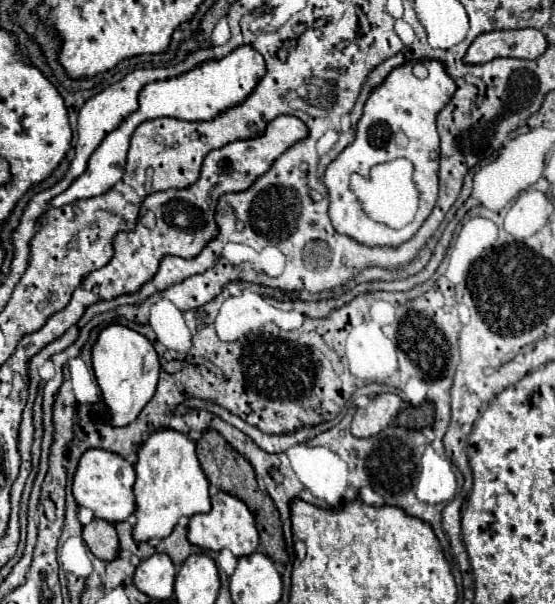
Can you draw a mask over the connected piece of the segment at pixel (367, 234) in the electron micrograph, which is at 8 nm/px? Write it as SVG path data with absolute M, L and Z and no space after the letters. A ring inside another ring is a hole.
M425 61L425 67L429 75L425 79L417 79L411 71L411 63L405 63L397 69L393 69L385 83L377 87L369 101L365 103L363 117L357 125L357 137L355 141L333 161L329 163L325 171L325 185L329 189L329 217L337 233L351 237L353 241L369 247L397 247L405 241L409 241L417 229L423 225L423 221L429 217L437 203L437 171L439 171L439 133L437 133L437 113L451 101L455 93L455 83L447 75L445 67L439 61ZM401 135L401 147L397 145ZM397 157L405 157L415 165L415 183L421 191L419 211L415 215L415 221L405 225L403 229L395 231L385 225L379 225L371 221L359 201L349 191L349 177L353 173L369 173L373 165L393 161Z

